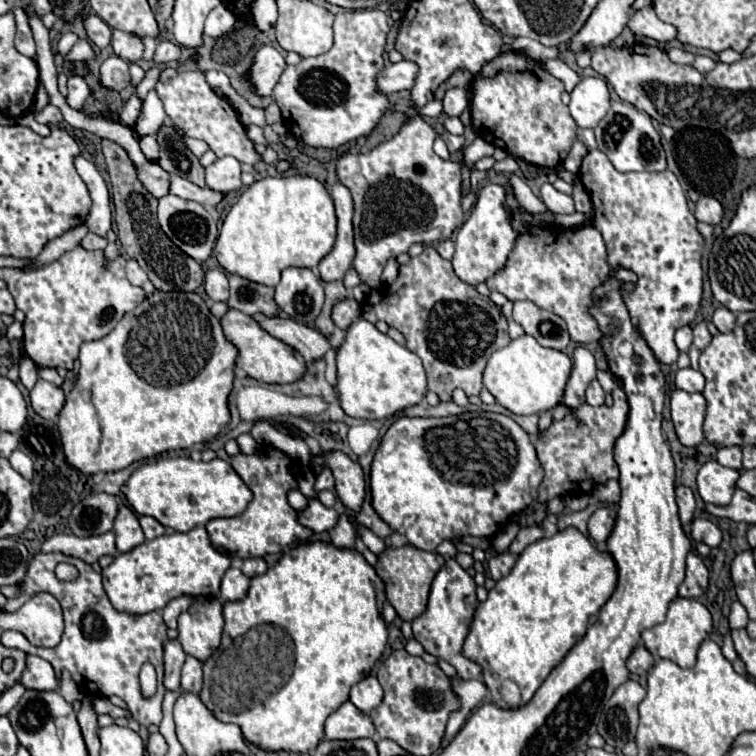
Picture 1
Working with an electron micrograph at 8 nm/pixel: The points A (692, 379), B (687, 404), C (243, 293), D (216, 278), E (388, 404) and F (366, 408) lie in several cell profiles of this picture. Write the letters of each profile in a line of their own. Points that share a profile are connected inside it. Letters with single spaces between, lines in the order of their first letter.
A
B
C
D
E F

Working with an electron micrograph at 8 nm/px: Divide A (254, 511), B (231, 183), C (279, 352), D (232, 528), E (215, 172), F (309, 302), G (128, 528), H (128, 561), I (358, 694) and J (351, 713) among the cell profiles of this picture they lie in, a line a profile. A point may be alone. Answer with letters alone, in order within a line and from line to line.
A D
B E
C
F
G
H
I
J

